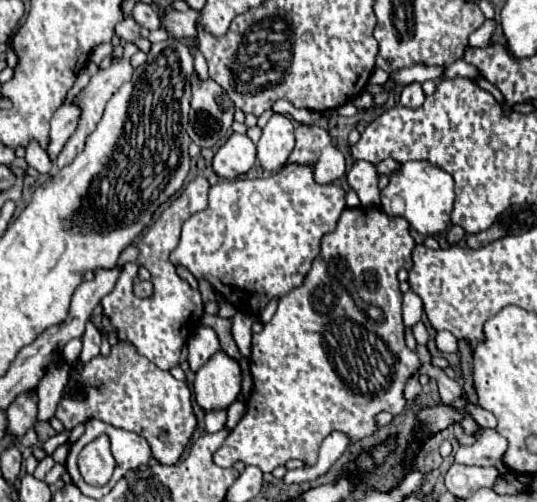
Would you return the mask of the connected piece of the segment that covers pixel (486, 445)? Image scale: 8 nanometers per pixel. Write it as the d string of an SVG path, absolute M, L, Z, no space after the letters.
M484 429L482 437L470 445L470 447L460 447L454 455L456 463L462 465L478 465L478 467L490 467L498 459L502 459L508 443L502 435L498 435L494 429Z

